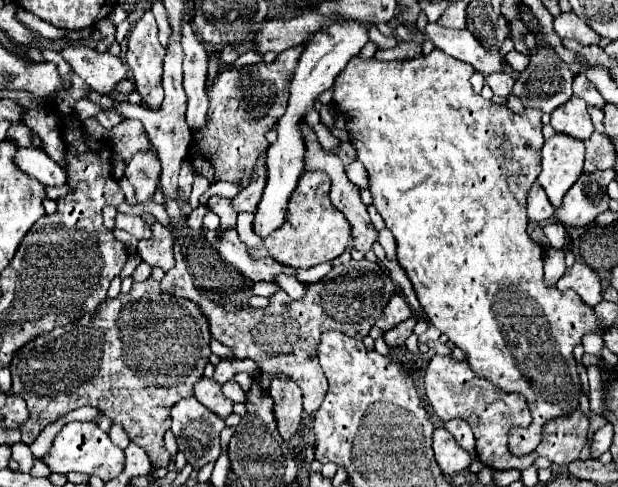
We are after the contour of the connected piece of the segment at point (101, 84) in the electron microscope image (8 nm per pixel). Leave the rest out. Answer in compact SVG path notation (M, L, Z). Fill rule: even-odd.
M72 44L60 50L62 58L72 66L72 70L96 92L112 94L116 82L126 78L126 64L112 56L110 52L98 52L96 48Z

